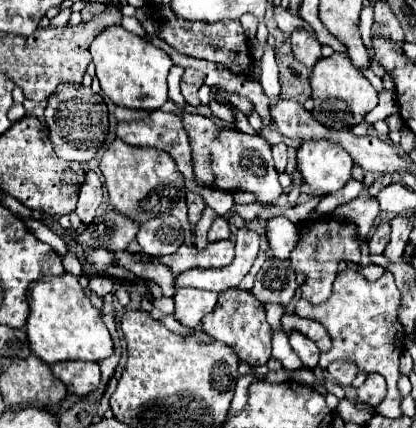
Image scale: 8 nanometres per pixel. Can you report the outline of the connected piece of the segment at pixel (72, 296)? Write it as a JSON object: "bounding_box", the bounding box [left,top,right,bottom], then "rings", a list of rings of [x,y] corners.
{"bounding_box":[27,272,113,364],"rings":[[[65,272],[61,276],[51,276],[35,280],[27,290],[29,298],[29,318],[27,318],[27,338],[31,352],[47,364],[63,360],[91,360],[99,362],[113,354],[113,340],[105,324],[101,322],[101,312],[93,308],[77,276]]]}

